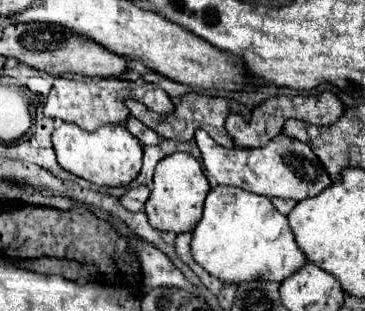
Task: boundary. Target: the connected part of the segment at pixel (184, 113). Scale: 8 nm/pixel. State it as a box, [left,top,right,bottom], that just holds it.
[125,92,251,148]

